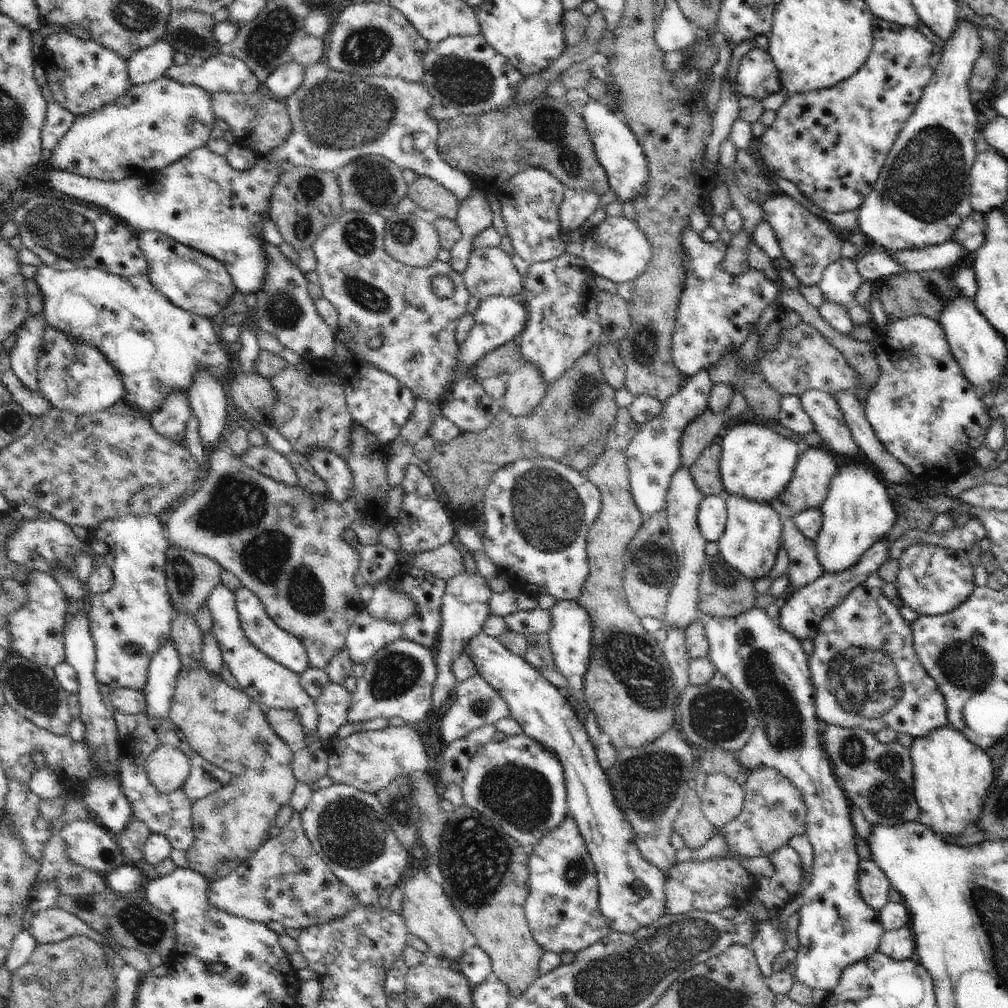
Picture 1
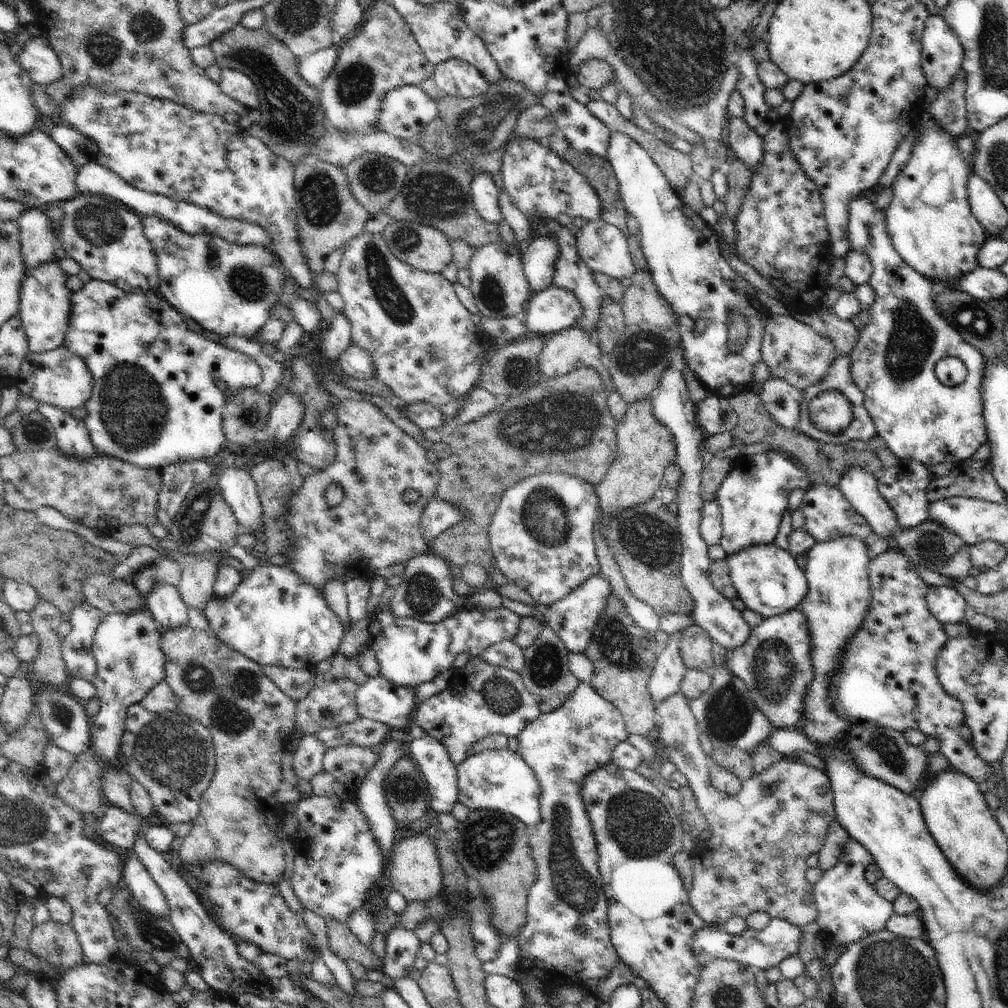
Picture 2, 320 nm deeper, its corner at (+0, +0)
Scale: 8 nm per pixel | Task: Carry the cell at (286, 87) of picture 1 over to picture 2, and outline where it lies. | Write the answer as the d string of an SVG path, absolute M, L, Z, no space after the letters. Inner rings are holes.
M337 41L328 48L318 50L300 60L299 71L301 77L316 89L321 88L322 83L335 69L339 57L340 46Z

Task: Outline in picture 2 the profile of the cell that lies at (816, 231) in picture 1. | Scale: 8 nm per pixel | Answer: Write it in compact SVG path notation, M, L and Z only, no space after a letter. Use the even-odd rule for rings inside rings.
M729 118L725 142L731 154L741 158L750 170L760 164L764 156L763 138L743 118Z

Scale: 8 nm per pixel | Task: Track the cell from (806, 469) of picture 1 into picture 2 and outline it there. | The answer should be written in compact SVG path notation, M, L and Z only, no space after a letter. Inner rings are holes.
M810 485L804 494L804 498L799 506L805 516L803 529L815 538L817 543L833 541L840 537L850 535L858 537L867 545L874 544L879 536L870 528L863 516L860 516L852 505L844 498L839 487L829 487L828 485Z

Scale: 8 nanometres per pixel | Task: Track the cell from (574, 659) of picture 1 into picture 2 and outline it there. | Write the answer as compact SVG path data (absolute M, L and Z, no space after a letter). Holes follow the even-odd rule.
M601 573L595 574L568 596L551 604L547 614L541 616L541 620L556 631L556 634L562 639L569 652L583 653L590 640L592 640L592 633L598 619L606 610L610 595L611 584L609 580Z

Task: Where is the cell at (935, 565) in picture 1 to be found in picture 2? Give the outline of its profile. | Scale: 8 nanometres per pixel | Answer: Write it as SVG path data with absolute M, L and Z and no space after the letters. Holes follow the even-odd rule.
M932 587L927 594L928 610L943 624L962 623L967 602L952 587Z

